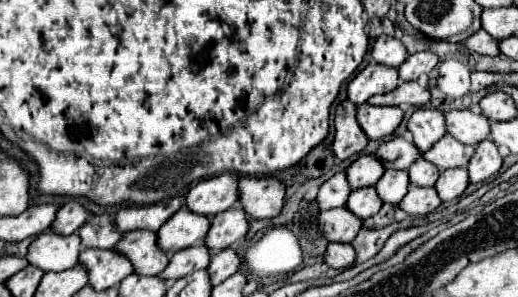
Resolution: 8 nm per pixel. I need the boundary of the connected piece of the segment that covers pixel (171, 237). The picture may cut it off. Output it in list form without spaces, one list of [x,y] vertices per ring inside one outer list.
[[[180,209],[170,221],[166,221],[166,225],[162,225],[162,229],[158,229],[158,245],[166,253],[176,253],[202,241],[208,229],[210,217],[198,217],[198,213],[186,213],[186,209]]]

